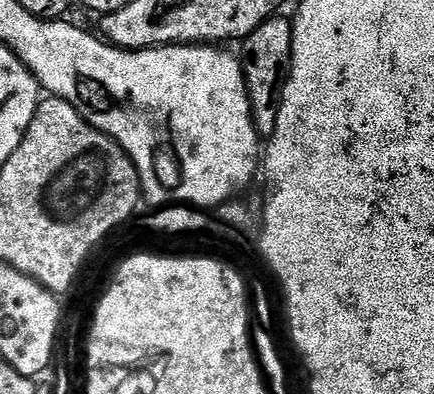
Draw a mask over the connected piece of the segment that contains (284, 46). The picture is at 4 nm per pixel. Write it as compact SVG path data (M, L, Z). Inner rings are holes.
M274 16L263 24L259 24L255 32L251 32L243 39L245 51L239 54L241 71L245 73L253 123L258 135L265 140L275 132L283 88L287 84L293 67L293 23L288 17L286 19L281 17Z

